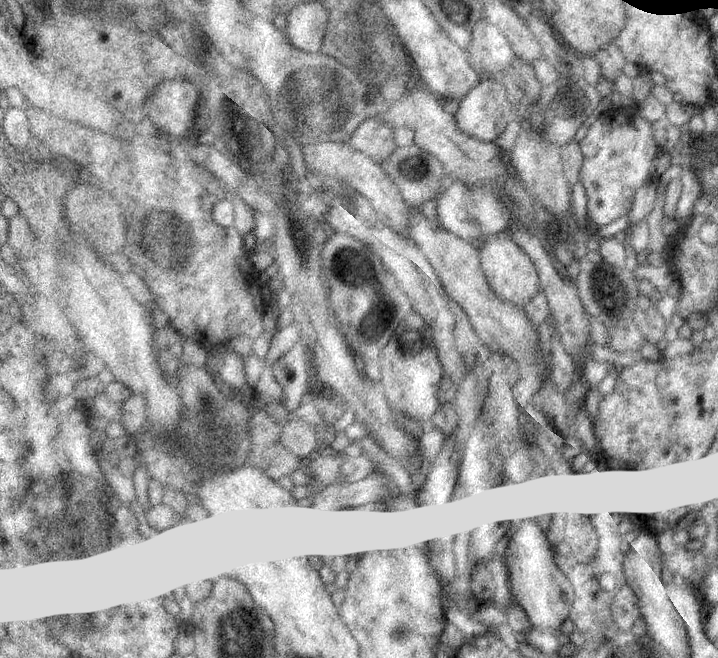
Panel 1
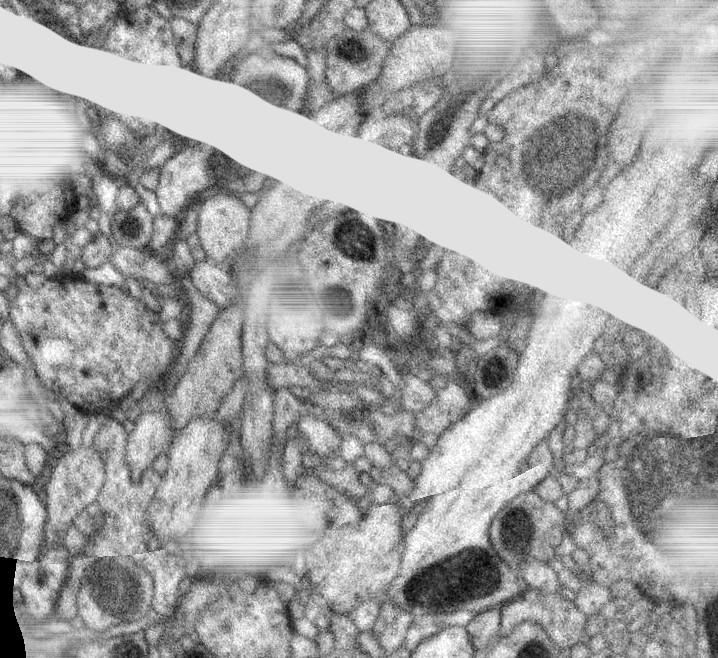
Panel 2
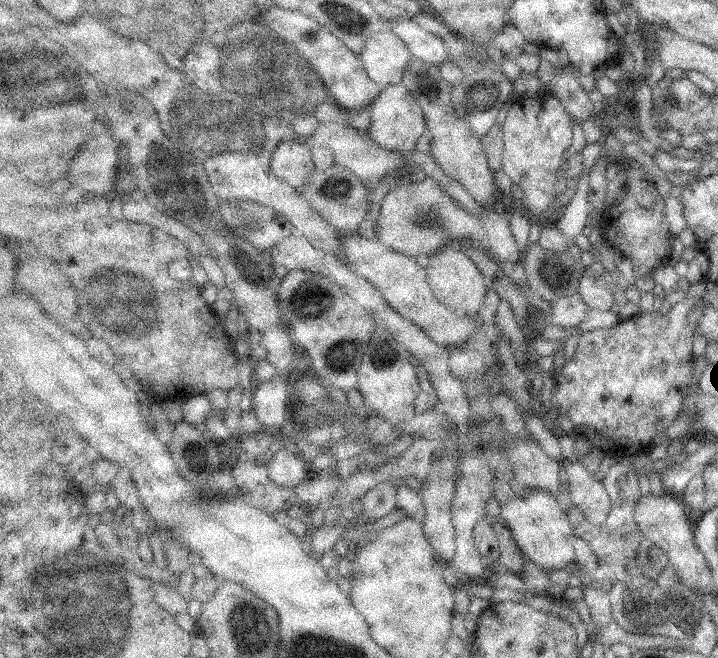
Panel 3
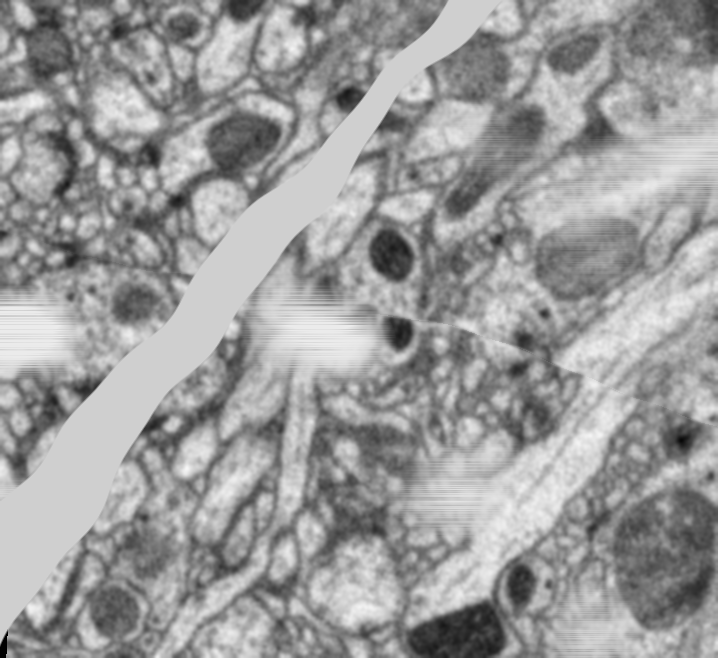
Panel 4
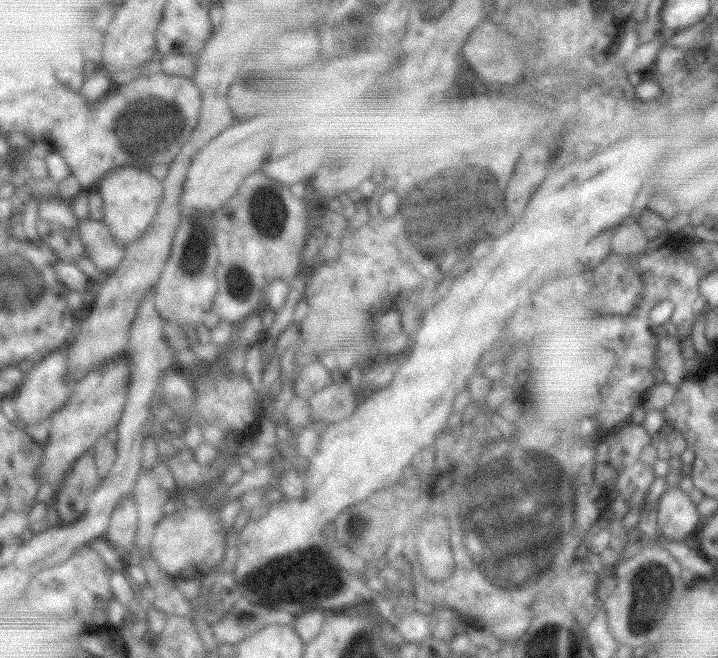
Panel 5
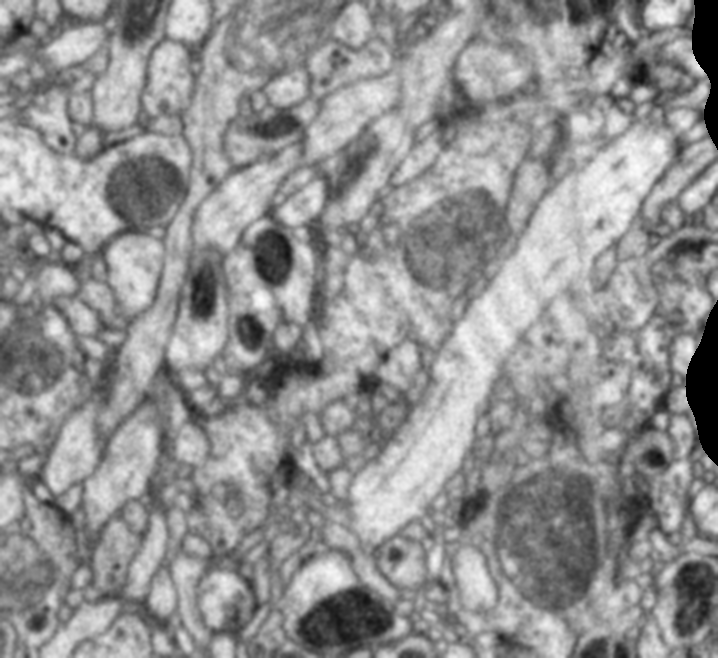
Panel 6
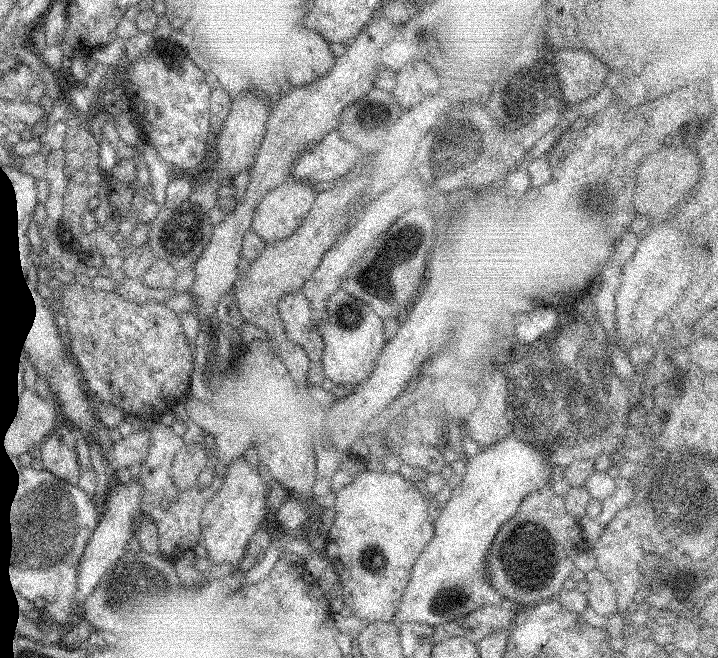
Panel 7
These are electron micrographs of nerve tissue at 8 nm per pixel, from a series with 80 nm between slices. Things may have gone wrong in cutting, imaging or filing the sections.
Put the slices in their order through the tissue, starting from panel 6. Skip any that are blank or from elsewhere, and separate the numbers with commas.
6, 5, 4, 2, 3, 1, 7

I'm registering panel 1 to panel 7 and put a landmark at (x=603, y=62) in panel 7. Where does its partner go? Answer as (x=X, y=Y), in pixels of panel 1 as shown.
(x=156, y=100)

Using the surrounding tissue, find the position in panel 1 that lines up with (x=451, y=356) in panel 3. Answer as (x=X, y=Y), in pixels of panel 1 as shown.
(x=493, y=356)

